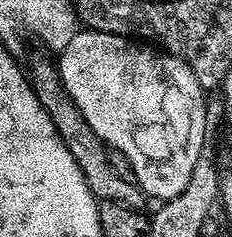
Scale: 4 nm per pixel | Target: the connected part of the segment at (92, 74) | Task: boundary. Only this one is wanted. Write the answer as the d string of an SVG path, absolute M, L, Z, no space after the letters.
M86 28L76 33L71 43L60 50L59 57L61 61L58 60L56 66L61 83L91 131L95 131L95 135L109 149L118 149L127 155L136 184L142 193L150 198L157 197L158 202L175 199L175 195L187 187L191 171L195 171L197 160L203 156L204 149L201 148L205 145L206 94L191 67L187 67L187 63L178 57L170 57L164 51L146 47L128 37Z

